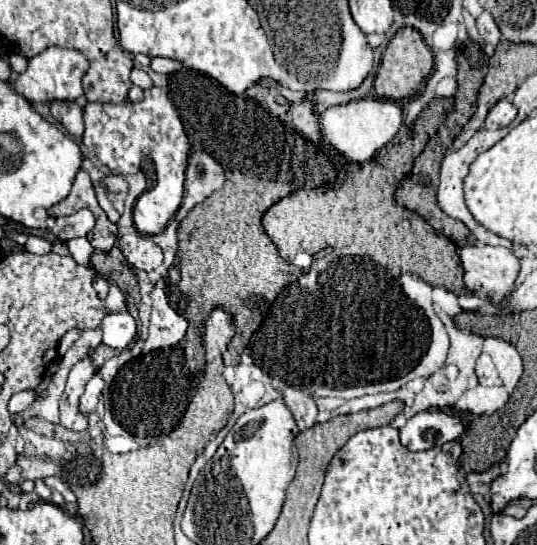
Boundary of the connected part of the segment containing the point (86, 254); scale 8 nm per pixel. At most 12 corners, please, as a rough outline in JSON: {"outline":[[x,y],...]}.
{"outline":[[85,237],[71,239],[67,249],[71,257],[91,267],[93,247]]}

